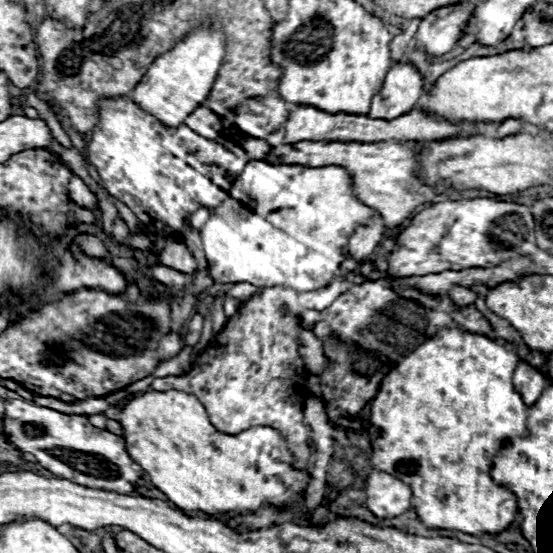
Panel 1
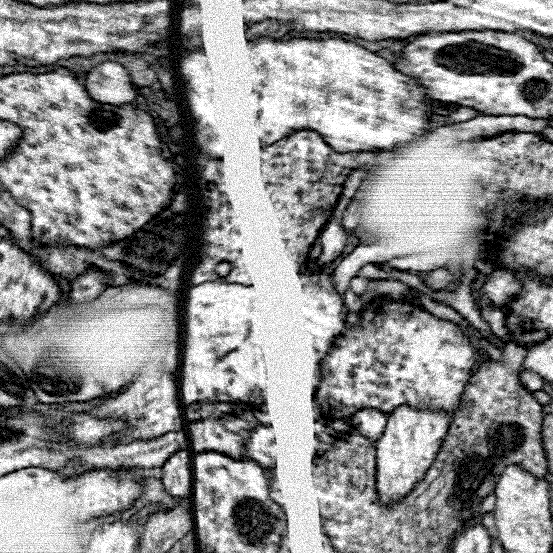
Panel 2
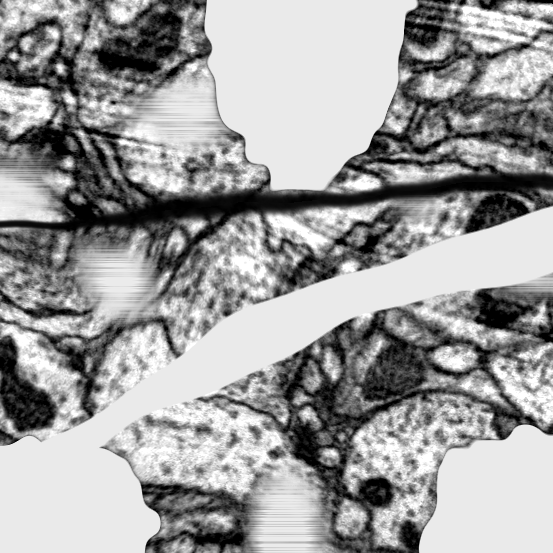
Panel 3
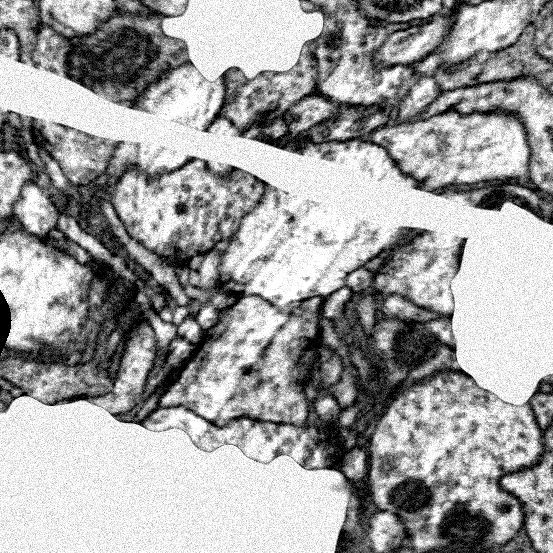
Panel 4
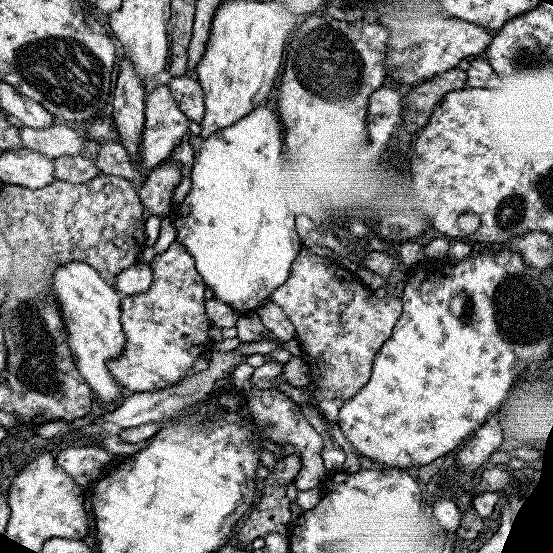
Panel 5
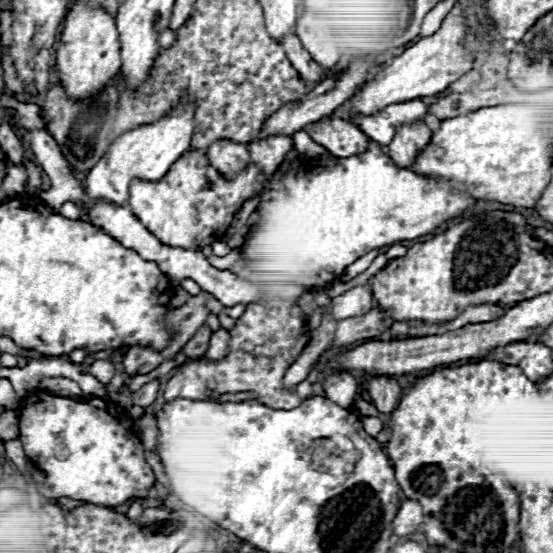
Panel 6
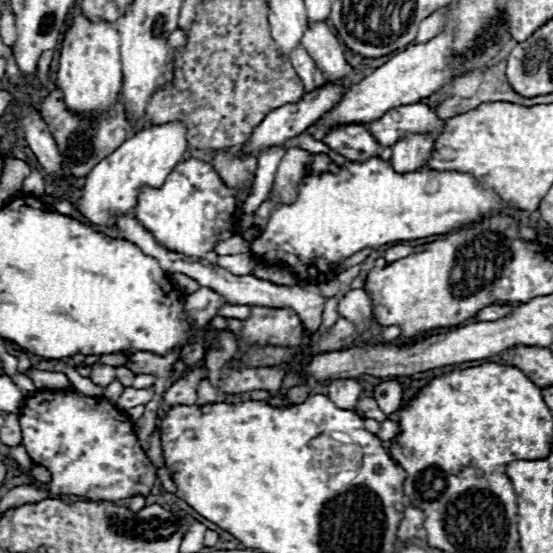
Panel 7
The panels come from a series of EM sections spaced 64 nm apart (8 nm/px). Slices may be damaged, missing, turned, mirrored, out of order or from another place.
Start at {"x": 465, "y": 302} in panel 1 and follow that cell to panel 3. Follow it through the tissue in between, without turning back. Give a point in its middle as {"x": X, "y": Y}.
{"x": 456, "y": 358}

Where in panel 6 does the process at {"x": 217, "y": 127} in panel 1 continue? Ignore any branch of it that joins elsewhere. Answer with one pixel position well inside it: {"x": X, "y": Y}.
{"x": 228, "y": 158}

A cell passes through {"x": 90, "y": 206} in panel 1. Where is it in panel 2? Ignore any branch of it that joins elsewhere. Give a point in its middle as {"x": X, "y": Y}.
{"x": 493, "y": 314}

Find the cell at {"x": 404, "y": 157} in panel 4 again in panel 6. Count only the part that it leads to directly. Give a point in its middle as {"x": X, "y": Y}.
{"x": 501, "y": 154}

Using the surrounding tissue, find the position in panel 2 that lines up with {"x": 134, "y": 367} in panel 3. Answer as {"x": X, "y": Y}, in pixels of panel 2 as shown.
{"x": 358, "y": 111}

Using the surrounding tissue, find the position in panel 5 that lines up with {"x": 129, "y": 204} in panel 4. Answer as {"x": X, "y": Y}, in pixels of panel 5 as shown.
{"x": 129, "y": 377}

